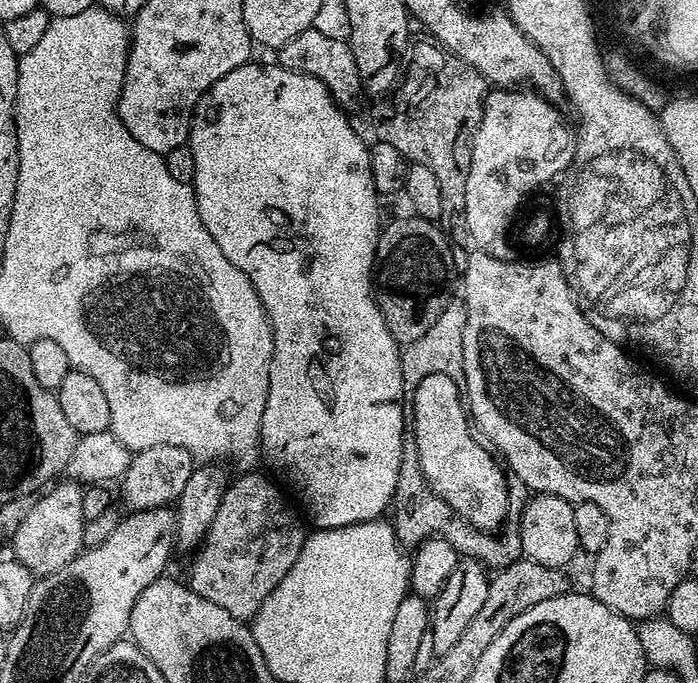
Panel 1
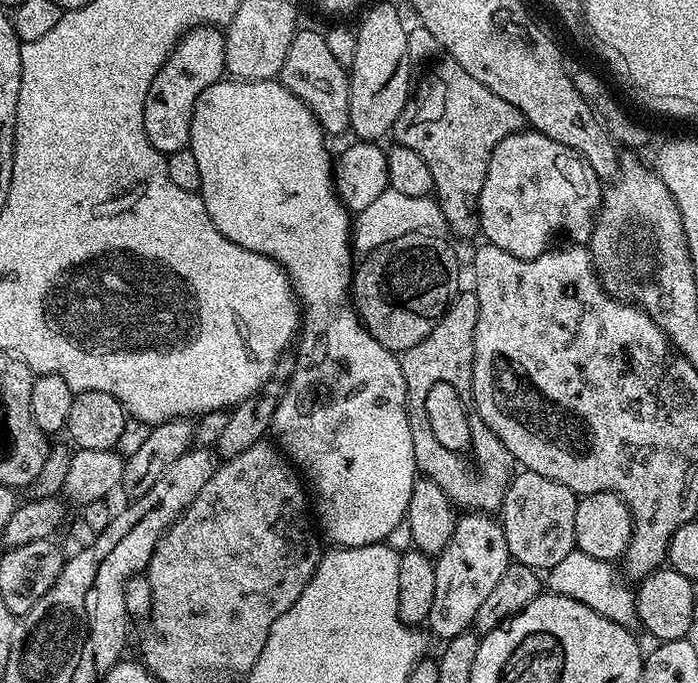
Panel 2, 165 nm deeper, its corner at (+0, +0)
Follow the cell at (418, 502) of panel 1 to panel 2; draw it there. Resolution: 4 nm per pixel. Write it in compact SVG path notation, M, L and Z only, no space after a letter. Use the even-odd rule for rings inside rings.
M464 290L457 295L442 314L438 326L410 350L399 353L402 366L402 378L406 378L408 401L406 418L410 422L410 438L414 441L414 462L416 471L423 479L433 480L451 498L457 509L468 514L496 514L504 504L506 490L512 477L518 471L518 465L510 450L494 434L494 430L482 419L471 421L470 453L472 464L463 460L459 451L452 451L434 438L434 426L426 414L426 394L430 386L438 382L453 384L455 388L468 390L472 387L474 374L474 332L478 326L478 298L475 291Z

